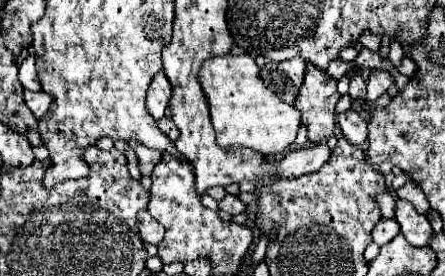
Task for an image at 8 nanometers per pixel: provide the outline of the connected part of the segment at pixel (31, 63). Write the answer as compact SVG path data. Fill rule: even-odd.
M29 54L29 56L23 60L23 64L21 64L21 68L19 68L19 80L21 80L23 88L27 88L27 90L33 90L33 92L39 92L39 90L41 90L35 54Z

